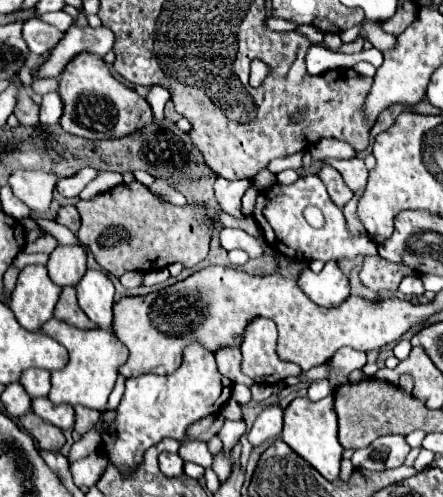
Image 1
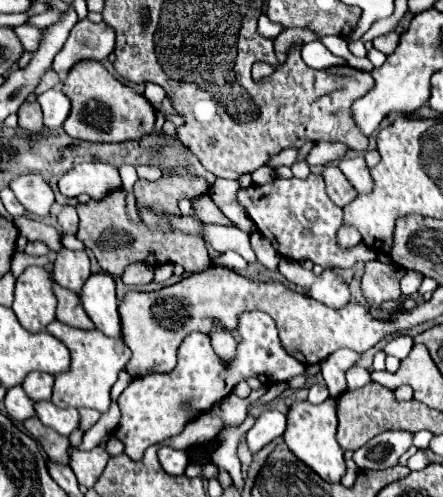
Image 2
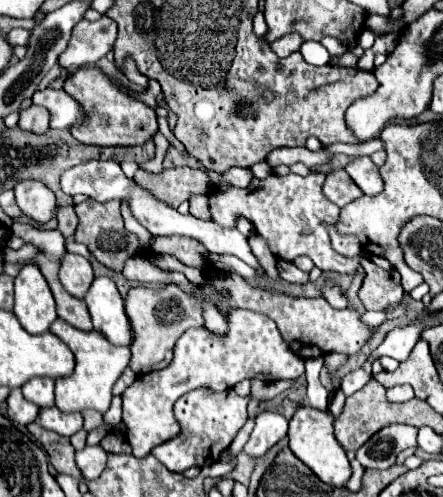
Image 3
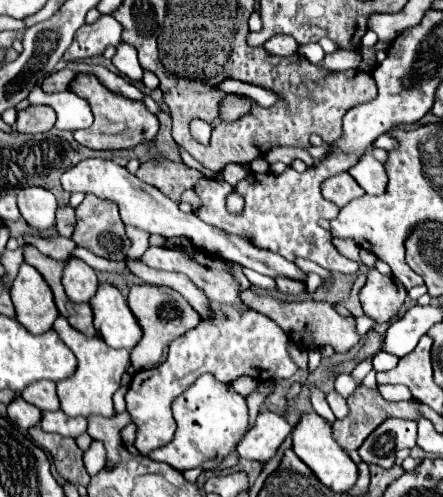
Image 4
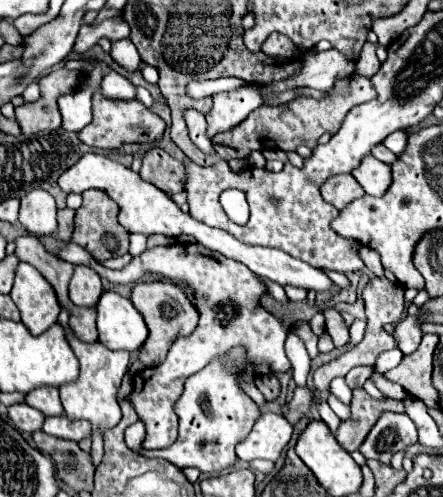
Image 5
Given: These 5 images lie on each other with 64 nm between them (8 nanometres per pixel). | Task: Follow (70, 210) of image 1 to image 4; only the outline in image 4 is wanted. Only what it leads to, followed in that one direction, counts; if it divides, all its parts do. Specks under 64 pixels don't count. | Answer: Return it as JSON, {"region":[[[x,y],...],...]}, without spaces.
{"region":[[[64,206],[56,210],[56,228],[62,236],[72,236],[76,226],[76,218],[74,218],[74,208],[72,206]]]}

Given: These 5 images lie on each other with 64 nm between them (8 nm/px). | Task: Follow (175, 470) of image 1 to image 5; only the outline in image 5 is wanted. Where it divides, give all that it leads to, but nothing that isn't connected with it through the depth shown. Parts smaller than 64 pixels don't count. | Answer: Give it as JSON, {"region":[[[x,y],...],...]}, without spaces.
{"region":[[[218,360],[204,368],[200,374],[190,376],[182,396],[174,404],[174,412],[180,420],[178,440],[164,450],[141,449],[140,454],[146,458],[164,458],[176,468],[192,466],[200,472],[220,472],[232,466],[236,462],[236,444],[248,436],[256,418],[260,416],[258,406],[238,386],[240,378],[254,380],[254,376],[256,372],[250,364],[230,374]]]}

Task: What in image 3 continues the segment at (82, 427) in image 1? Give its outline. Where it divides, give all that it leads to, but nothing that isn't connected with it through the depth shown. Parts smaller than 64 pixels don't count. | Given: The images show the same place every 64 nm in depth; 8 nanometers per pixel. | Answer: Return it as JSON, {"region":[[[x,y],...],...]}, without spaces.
{"region":[[[84,410],[84,430],[90,432],[92,428],[98,428],[102,424],[102,414],[100,412],[92,412],[92,410]]]}

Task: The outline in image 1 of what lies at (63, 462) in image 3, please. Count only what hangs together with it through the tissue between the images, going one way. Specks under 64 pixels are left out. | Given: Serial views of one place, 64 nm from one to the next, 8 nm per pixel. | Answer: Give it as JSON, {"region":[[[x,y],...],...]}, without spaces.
{"region":[[[28,410],[28,412],[26,412],[24,416],[20,416],[18,420],[20,420],[20,424],[26,428],[26,432],[38,442],[38,446],[40,446],[42,450],[60,450],[60,448],[62,448],[62,444],[64,444],[64,434],[62,434],[56,426],[44,422],[44,420],[42,420],[40,416],[36,416],[32,410]]]}

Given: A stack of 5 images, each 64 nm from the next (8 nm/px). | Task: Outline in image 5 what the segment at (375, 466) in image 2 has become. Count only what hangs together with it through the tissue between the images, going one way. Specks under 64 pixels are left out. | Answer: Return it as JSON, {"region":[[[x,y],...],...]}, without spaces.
{"region":[[[384,412],[376,426],[370,430],[370,436],[362,442],[360,452],[366,460],[378,460],[390,464],[392,454],[404,450],[418,442],[416,424],[406,414]]]}

